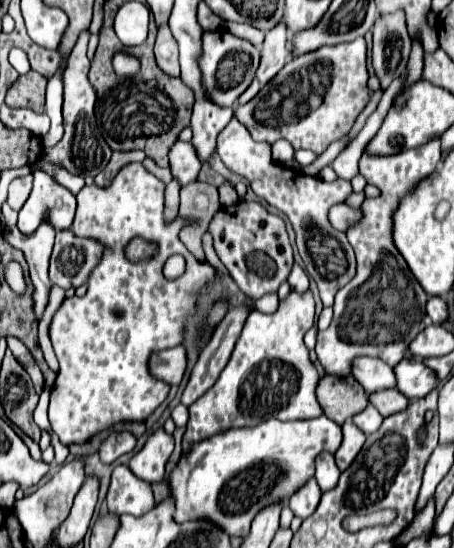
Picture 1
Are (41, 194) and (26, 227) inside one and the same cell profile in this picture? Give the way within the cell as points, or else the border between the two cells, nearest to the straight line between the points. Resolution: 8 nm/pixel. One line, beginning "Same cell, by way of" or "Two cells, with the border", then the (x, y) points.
Same cell, by way of (35, 211)

